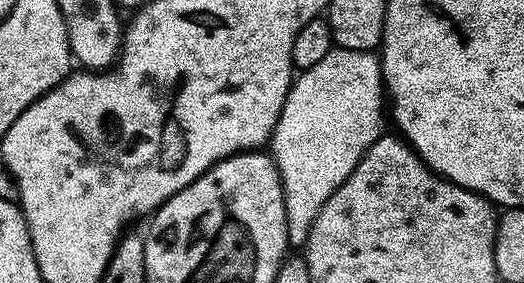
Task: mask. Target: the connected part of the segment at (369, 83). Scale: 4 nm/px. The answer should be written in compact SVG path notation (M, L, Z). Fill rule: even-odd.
M334 46L316 66L304 69L294 79L271 141L271 155L283 182L290 245L304 245L323 202L327 202L327 198L331 198L331 194L343 186L366 150L386 131L385 124L387 128L387 97L381 78L381 62L373 52Z

